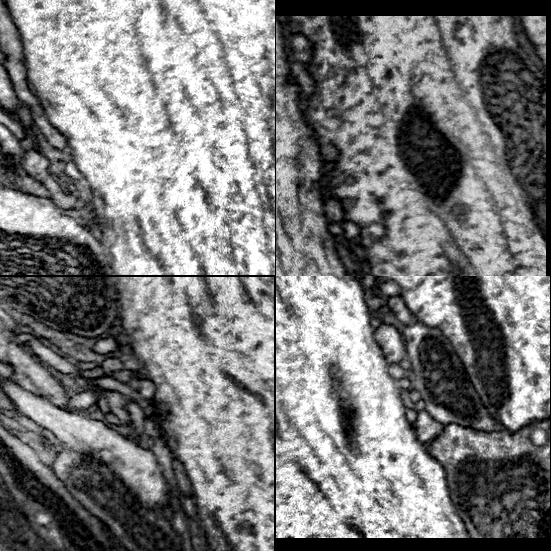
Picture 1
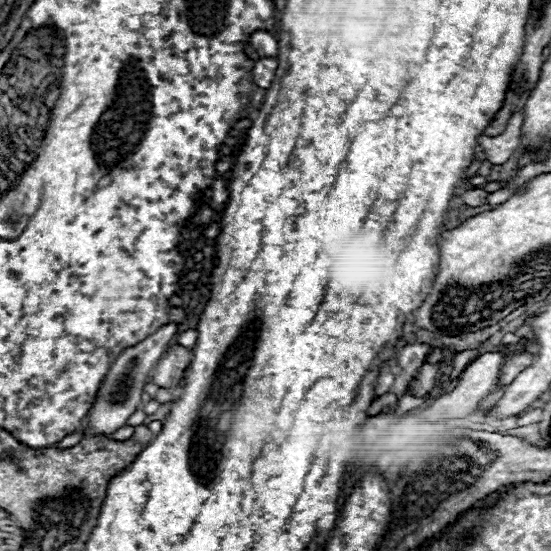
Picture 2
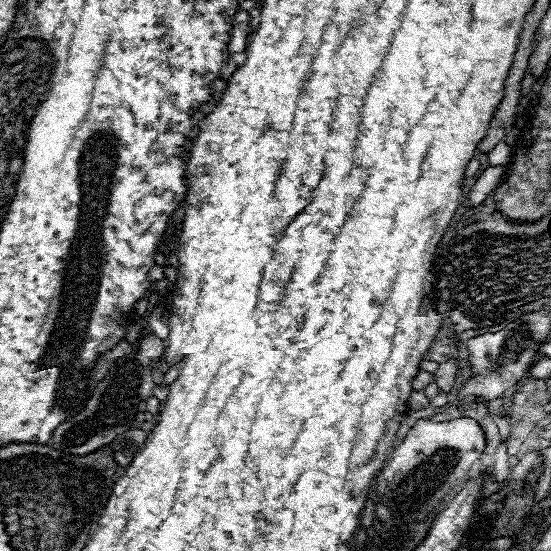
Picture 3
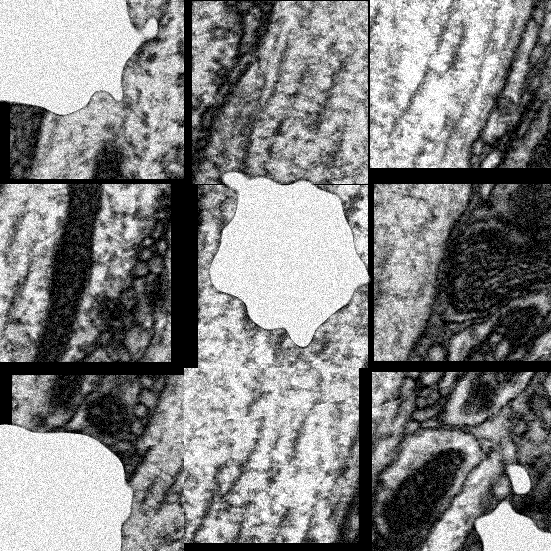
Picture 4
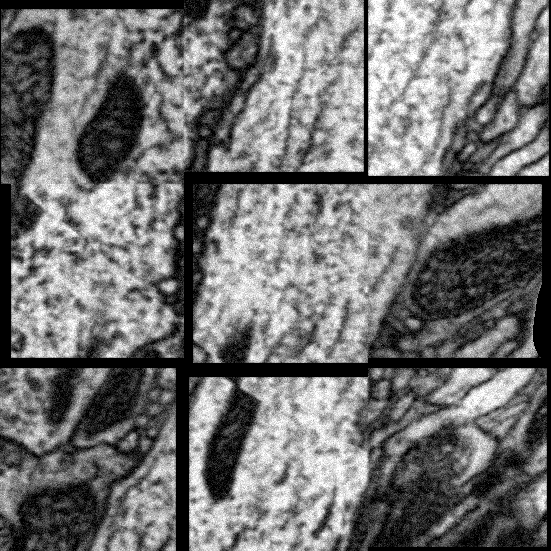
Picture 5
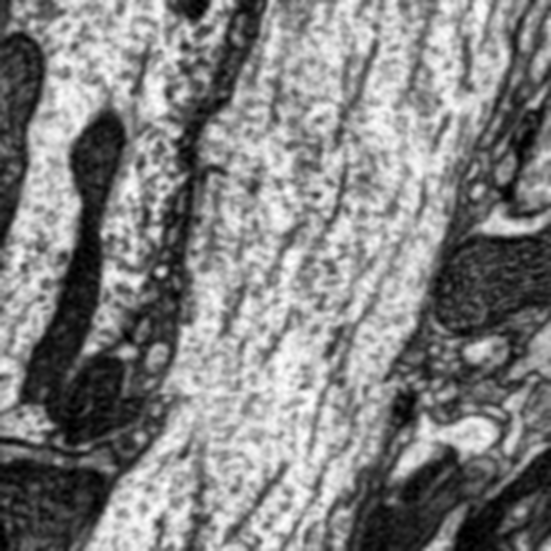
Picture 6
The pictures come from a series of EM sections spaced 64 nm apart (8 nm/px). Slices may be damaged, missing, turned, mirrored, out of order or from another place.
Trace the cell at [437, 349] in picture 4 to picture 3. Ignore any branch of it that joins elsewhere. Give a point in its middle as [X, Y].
[445, 377]

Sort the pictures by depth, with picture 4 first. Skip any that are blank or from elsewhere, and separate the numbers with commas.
4, 3, 6, 1, 5, 2

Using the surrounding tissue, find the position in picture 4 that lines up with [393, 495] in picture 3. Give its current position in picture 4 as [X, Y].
[395, 500]

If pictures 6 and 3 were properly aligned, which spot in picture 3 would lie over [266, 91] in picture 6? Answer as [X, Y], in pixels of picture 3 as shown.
[266, 93]

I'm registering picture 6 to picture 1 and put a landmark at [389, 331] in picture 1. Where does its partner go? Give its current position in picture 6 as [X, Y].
[159, 350]

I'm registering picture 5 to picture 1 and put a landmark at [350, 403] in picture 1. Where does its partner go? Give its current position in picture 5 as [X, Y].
[225, 430]

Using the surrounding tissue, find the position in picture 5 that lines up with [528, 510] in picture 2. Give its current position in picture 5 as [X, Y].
[513, 499]

